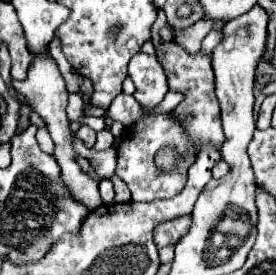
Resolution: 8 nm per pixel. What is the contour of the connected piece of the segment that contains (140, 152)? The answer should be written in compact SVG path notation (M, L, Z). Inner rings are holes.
M144 115L140 121L136 121L134 125L126 127L122 131L122 143L118 147L118 165L116 165L116 175L128 185L130 193L132 193L132 201L140 201L140 203L150 203L150 201L158 201L158 199L170 199L174 195L180 193L180 189L186 183L186 171L188 167L194 163L194 159L186 155L186 159L180 163L180 169L174 173L160 173L154 167L154 153L162 147L162 145L174 145L180 149L180 153L186 155L186 147L188 141L184 137L184 131L168 119L168 115Z

